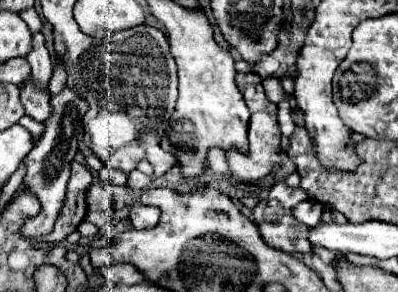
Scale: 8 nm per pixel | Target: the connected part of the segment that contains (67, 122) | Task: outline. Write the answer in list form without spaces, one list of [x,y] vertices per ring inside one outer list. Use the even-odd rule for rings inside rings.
[[[65,87],[59,95],[51,97],[51,105],[59,107],[59,111],[53,111],[53,115],[45,121],[45,133],[37,141],[35,149],[31,149],[31,153],[25,157],[27,173],[25,173],[23,185],[33,187],[33,191],[37,191],[37,197],[41,199],[39,215],[27,219],[21,227],[21,233],[27,239],[51,233],[53,227],[55,227],[55,221],[61,215],[61,209],[63,209],[63,203],[65,203],[65,193],[67,193],[69,169],[71,169],[69,163],[73,161],[73,157],[77,153],[77,139],[79,139],[79,131],[81,131],[81,119],[87,111],[87,103],[81,101],[69,87]]]

